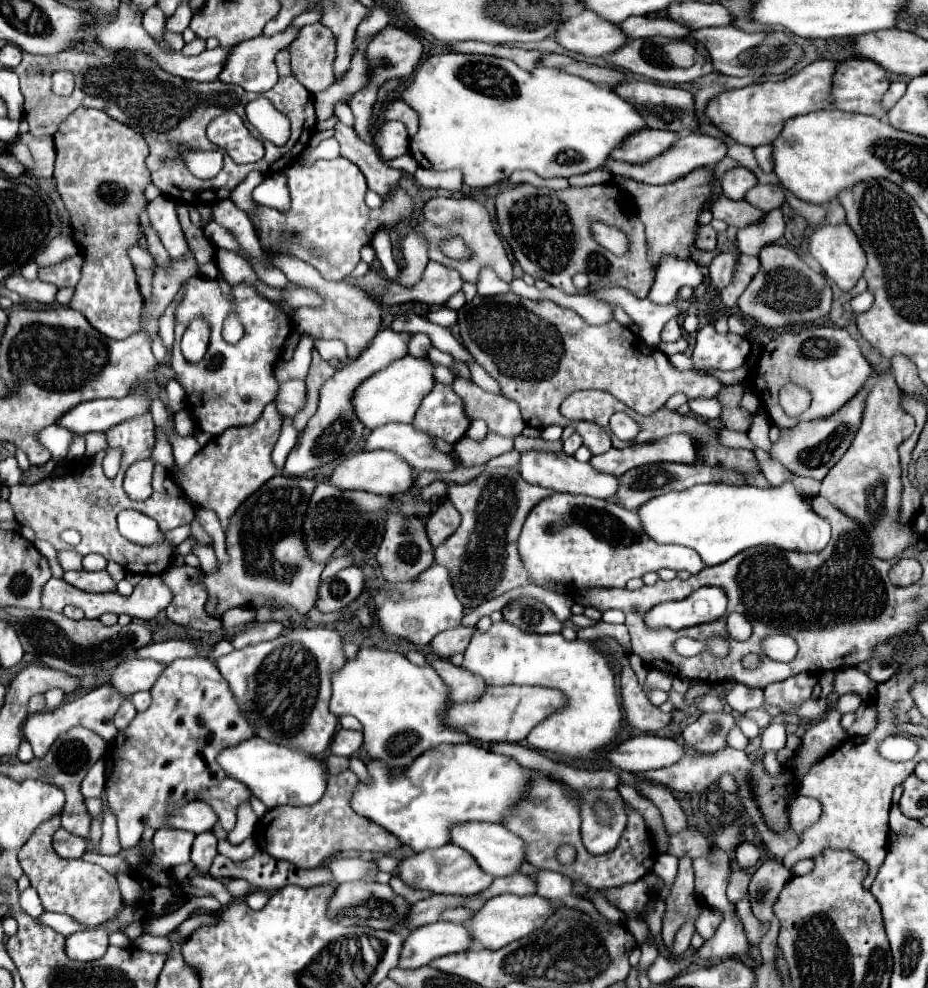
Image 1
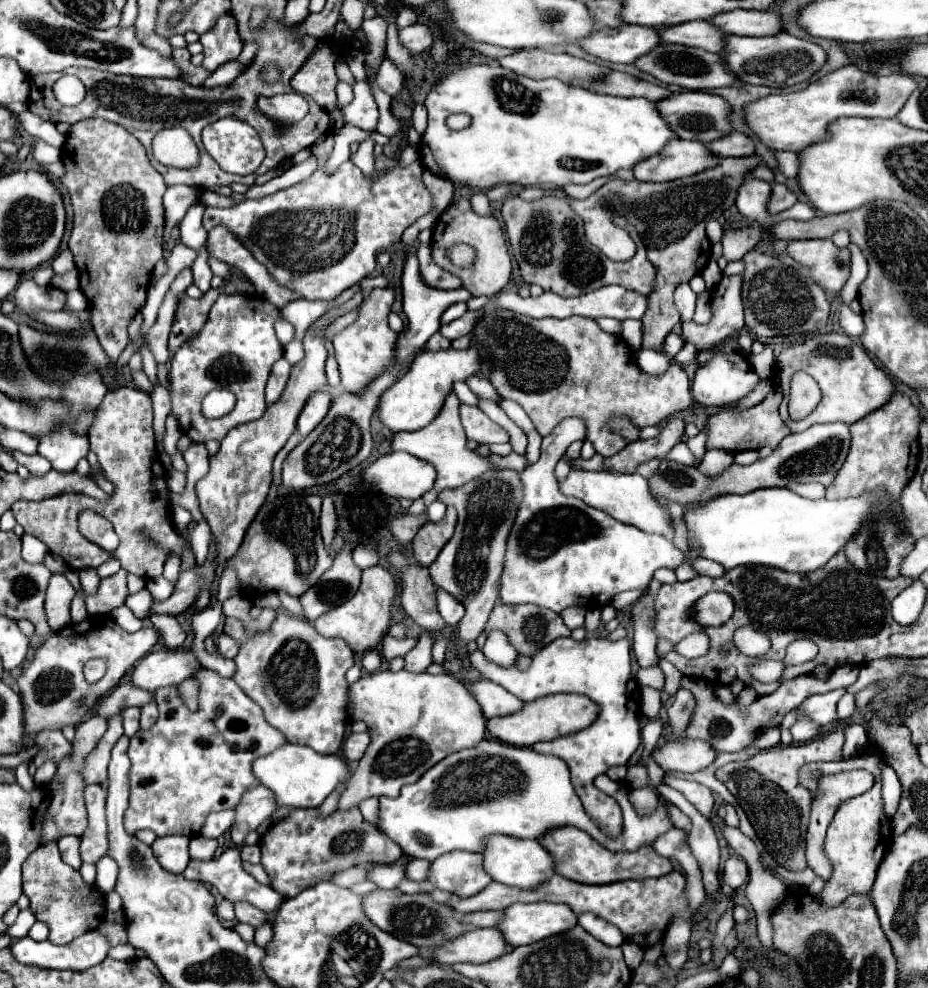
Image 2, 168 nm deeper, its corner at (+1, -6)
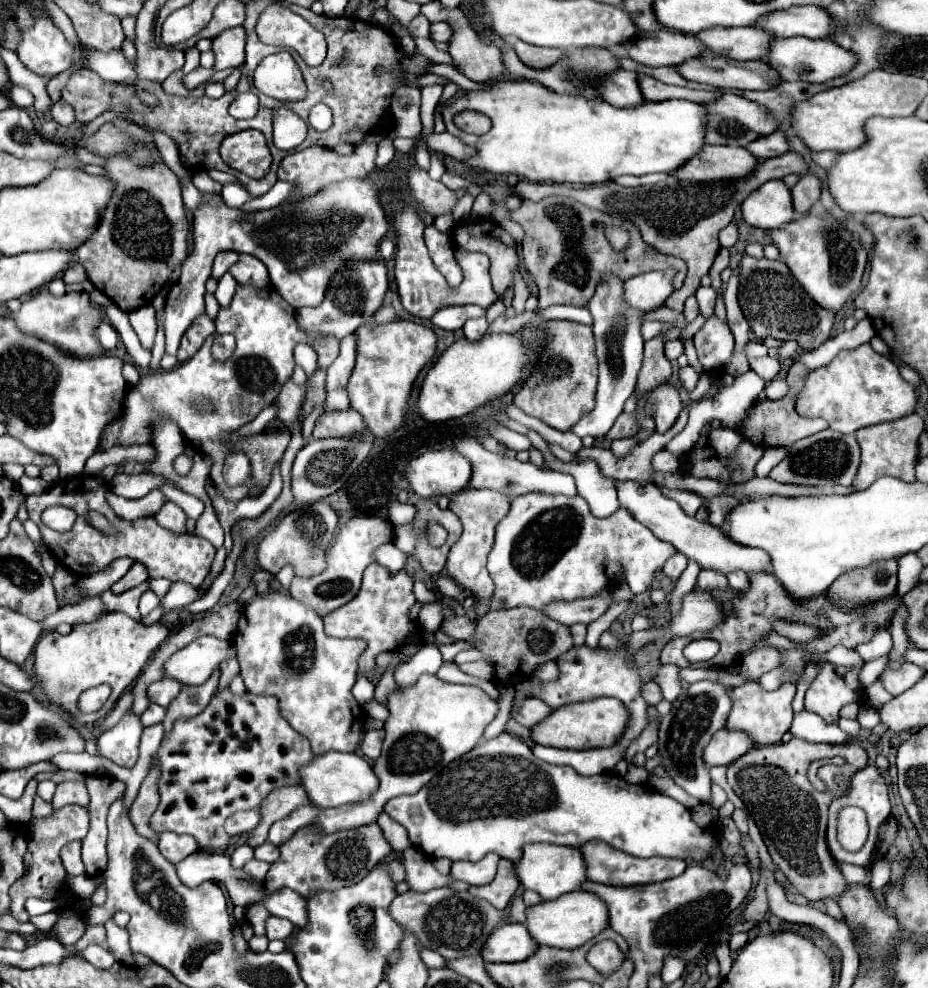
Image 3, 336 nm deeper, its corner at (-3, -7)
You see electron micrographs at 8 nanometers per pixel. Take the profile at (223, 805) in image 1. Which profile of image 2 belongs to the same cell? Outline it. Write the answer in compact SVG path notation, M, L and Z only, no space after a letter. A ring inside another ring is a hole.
M258 785L242 795L240 805L234 811L236 811L236 819L230 829L230 835L234 845L242 845L244 837L276 811L276 805L272 801L272 793L268 793L268 789L262 789Z

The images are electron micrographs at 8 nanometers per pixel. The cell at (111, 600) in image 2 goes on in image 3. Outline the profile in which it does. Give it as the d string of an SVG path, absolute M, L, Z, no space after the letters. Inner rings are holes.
M134 562L132 568L128 570L128 574L126 574L122 580L118 580L110 590L112 590L114 594L122 594L122 592L126 592L126 590L130 590L130 588L142 584L142 582L148 580L148 578L150 578L150 576L148 576L146 566L140 564L140 562Z

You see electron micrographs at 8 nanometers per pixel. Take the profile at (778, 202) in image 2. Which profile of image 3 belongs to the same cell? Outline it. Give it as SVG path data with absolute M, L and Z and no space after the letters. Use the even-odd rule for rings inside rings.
M804 174L800 182L792 188L792 200L794 200L796 212L800 216L808 214L810 208L820 200L820 192L822 192L820 178L816 178L814 174Z

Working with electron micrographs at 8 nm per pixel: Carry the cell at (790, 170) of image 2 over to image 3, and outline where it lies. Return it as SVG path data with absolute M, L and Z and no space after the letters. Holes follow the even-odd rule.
M833 151L811 152L812 161L825 169L829 169L835 163L838 153Z

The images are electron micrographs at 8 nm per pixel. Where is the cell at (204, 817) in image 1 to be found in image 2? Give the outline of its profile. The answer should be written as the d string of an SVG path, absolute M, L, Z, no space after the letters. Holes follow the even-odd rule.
M232 809L210 813L198 833L204 837L220 837L222 833L226 833L232 827L232 823L234 823L234 811Z

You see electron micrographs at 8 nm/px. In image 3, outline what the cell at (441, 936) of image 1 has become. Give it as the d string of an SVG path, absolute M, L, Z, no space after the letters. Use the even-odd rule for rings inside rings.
M504 924L496 928L492 938L488 938L482 958L486 962L522 962L538 948L540 944L530 936L524 924Z

